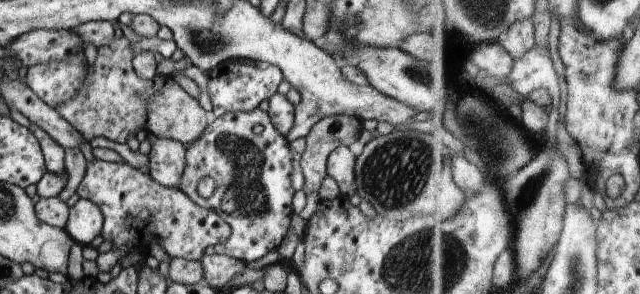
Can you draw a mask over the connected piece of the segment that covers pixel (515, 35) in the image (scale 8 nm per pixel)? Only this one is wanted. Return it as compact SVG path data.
M528 18L526 21L518 21L501 37L500 45L506 51L510 51L516 59L522 59L537 46L536 21Z

